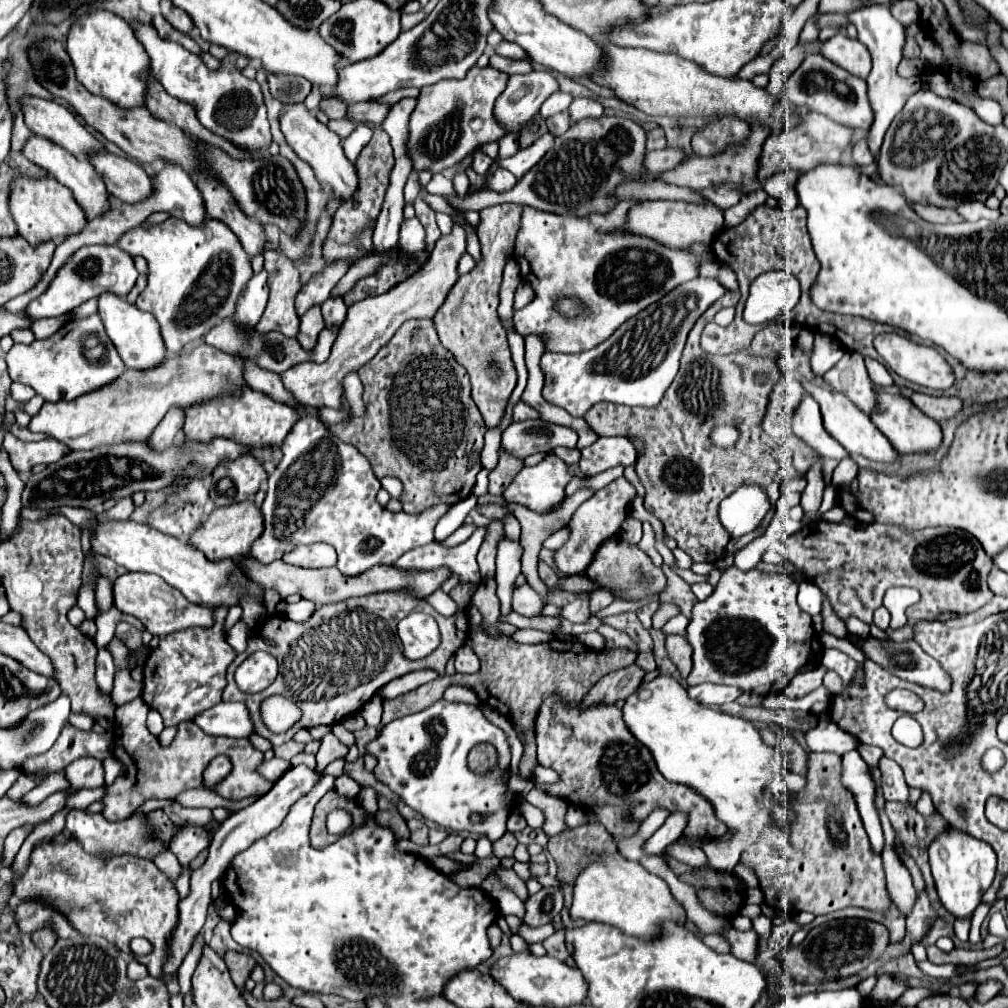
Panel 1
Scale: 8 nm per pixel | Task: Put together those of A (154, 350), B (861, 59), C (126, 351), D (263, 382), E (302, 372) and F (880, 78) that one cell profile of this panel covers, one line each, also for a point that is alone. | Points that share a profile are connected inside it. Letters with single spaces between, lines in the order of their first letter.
A C
B
D
E
F

